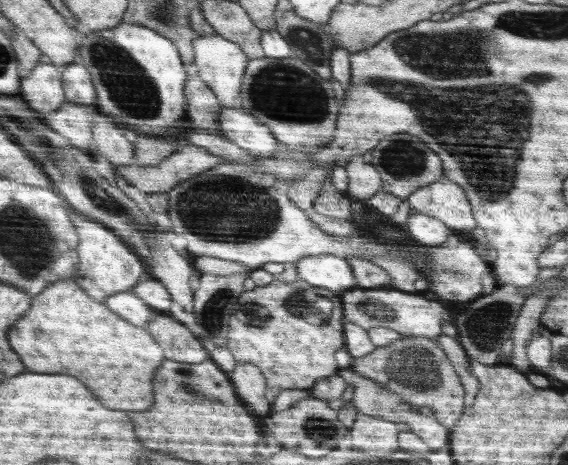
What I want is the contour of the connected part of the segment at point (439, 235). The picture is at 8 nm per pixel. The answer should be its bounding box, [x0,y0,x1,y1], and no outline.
[403,213,454,245]

